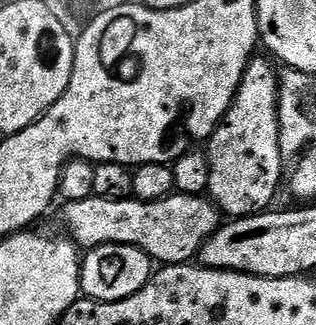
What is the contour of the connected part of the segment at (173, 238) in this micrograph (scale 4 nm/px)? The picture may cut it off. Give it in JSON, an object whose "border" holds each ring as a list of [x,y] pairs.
{"border":[[[173,191],[154,201],[103,199],[84,197],[78,201],[65,201],[61,217],[65,220],[68,236],[82,250],[96,245],[115,243],[134,245],[154,262],[166,265],[183,265],[192,262],[201,252],[202,245],[213,237],[223,224],[222,214],[208,196]]]}

